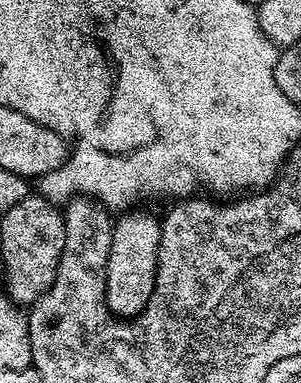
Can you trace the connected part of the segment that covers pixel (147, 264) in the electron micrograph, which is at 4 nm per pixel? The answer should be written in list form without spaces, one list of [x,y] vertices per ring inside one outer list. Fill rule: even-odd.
[[[131,209],[120,214],[111,228],[103,302],[121,319],[133,319],[143,312],[145,305],[149,305],[159,268],[159,242],[163,232],[160,216],[139,210]]]

